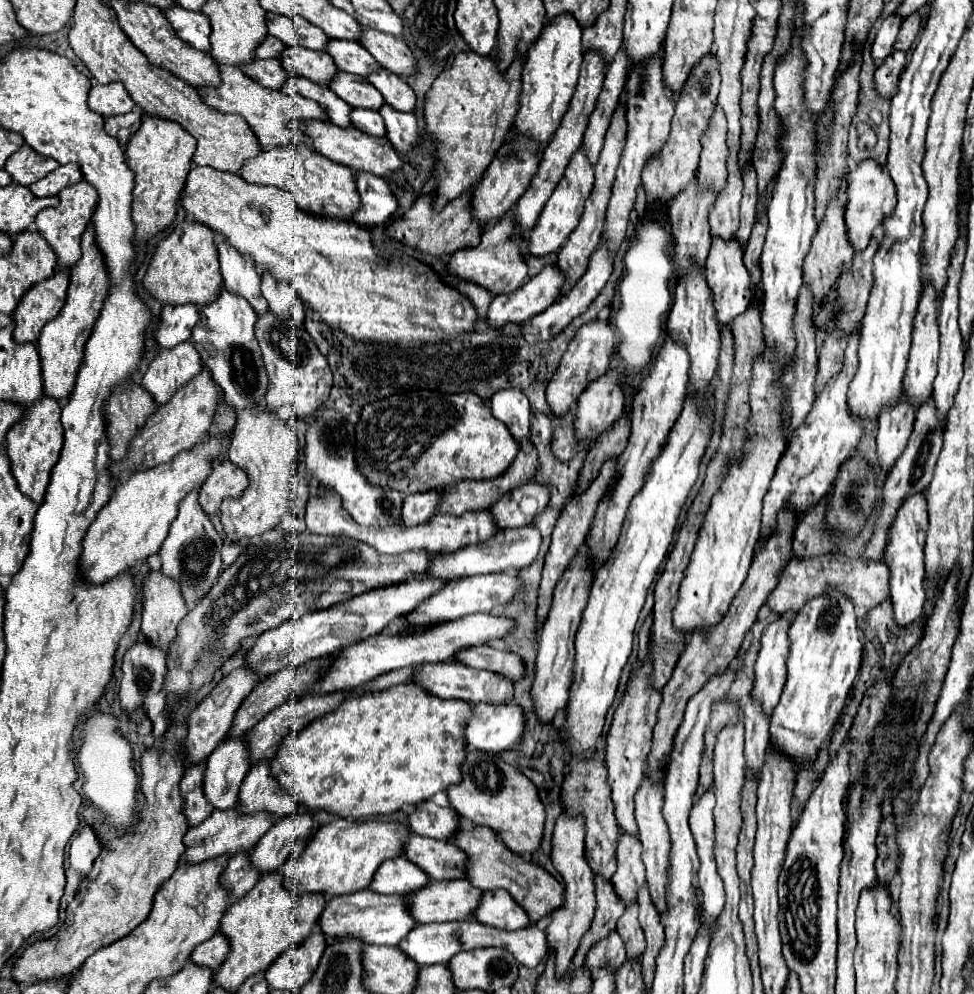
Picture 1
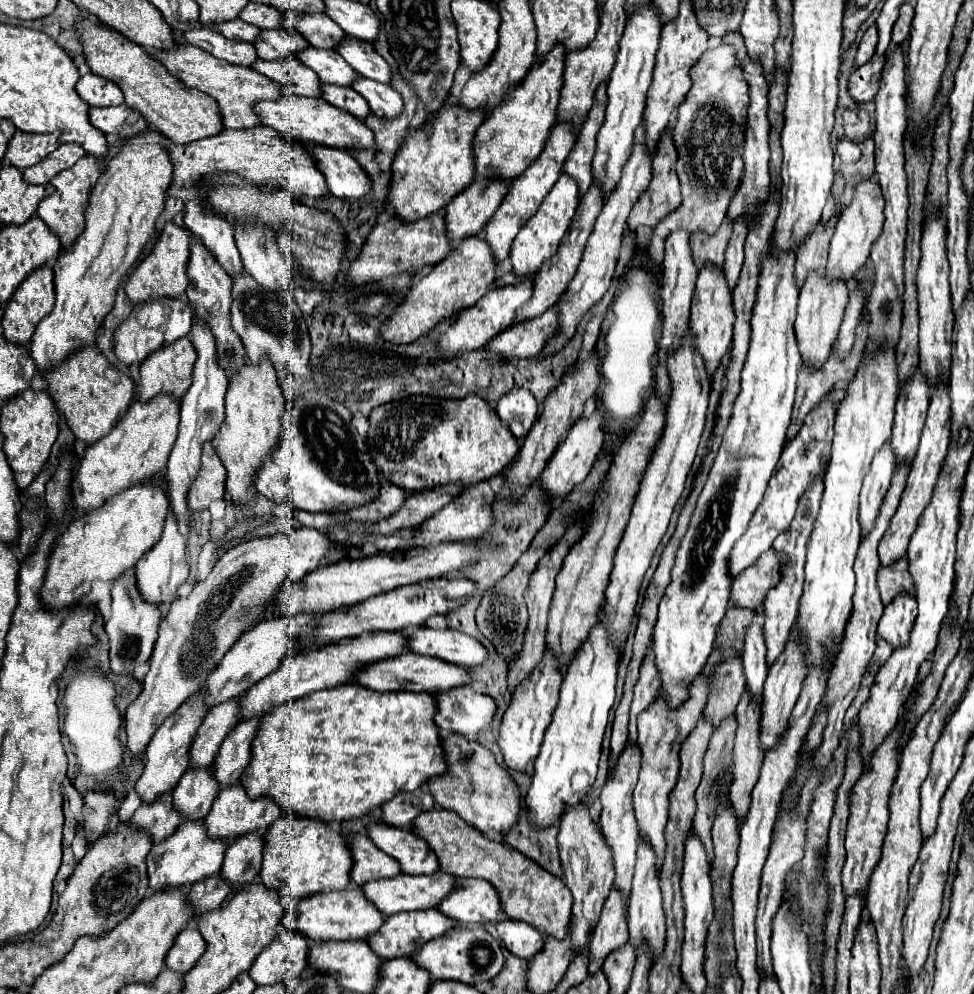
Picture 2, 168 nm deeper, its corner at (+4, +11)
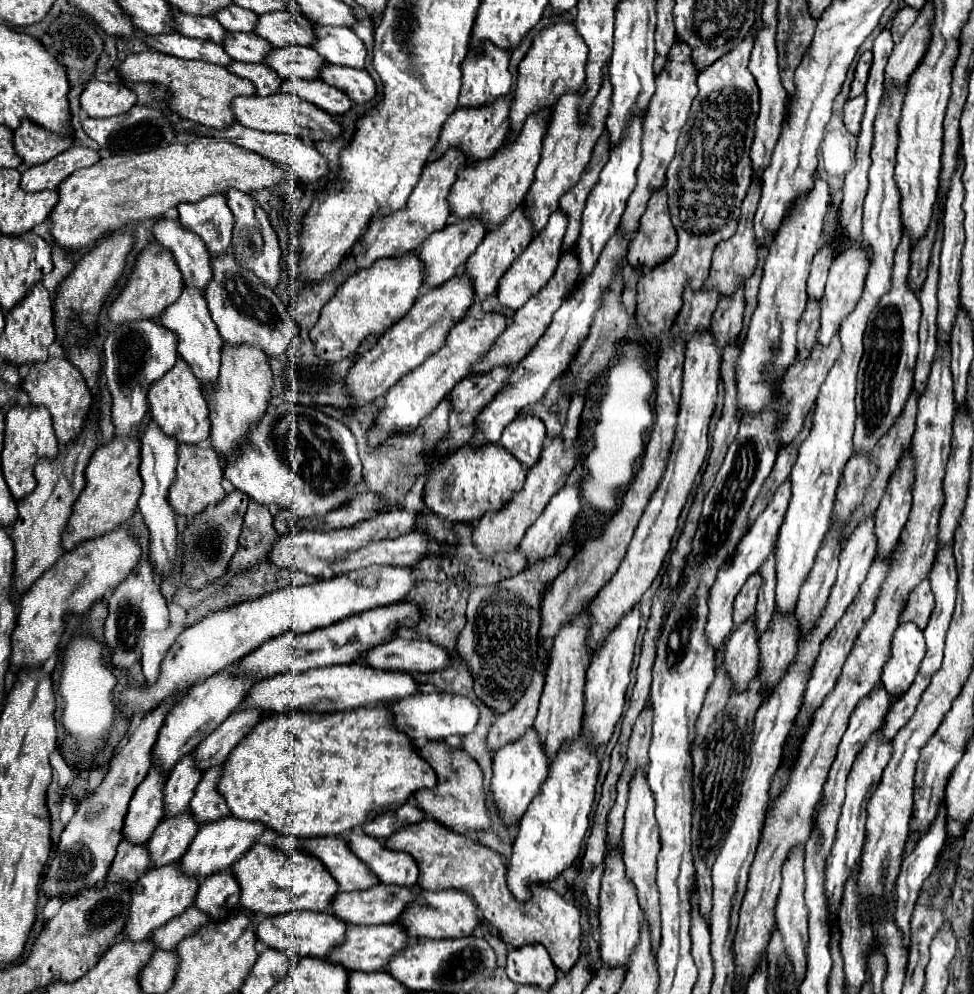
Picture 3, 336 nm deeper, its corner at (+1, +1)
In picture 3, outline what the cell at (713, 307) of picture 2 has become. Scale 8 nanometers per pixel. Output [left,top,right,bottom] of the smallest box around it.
[589,332,721,654]

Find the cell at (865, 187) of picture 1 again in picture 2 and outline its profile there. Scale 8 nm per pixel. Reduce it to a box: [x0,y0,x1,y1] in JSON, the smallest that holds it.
[828,178,884,280]

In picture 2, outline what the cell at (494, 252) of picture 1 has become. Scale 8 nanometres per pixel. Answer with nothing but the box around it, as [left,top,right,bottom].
[380,236,496,344]

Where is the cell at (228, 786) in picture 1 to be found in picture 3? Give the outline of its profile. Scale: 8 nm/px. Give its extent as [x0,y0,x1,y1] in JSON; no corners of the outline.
[145,812,197,868]

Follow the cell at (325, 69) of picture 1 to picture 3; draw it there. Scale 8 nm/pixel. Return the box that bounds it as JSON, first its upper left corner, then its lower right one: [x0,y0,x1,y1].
[223,32,273,62]

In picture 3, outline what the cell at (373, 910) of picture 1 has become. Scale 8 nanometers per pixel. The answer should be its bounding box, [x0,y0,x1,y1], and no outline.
[255,910,347,958]

